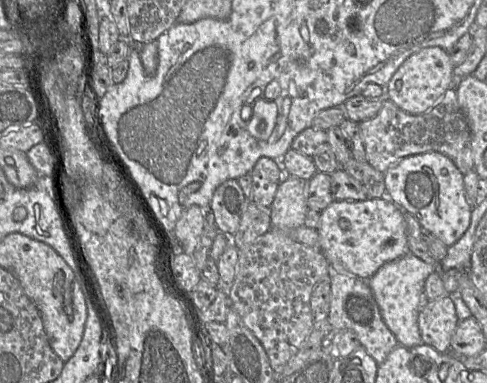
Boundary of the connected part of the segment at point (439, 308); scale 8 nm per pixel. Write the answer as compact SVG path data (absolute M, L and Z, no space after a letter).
M449 295L429 301L418 315L423 343L441 353L447 353L459 321L454 302Z

